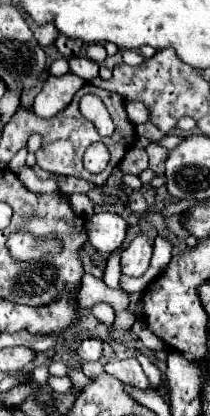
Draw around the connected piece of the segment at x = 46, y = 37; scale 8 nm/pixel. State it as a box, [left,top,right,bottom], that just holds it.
[30,23,58,47]

